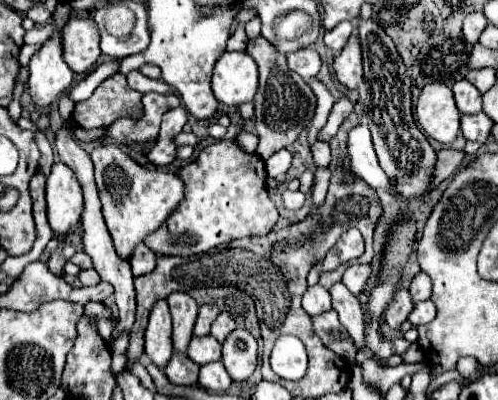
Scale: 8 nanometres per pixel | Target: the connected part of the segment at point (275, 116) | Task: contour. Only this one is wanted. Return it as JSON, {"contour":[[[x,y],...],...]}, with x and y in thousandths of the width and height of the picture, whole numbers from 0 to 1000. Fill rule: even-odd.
{"contour":[[[502,98],[494,128],[518,158],[522,173],[522,223],[510,243],[514,263],[514,328],[522,343],[514,383],[526,398],[538,398],[558,373],[578,368],[594,353],[594,343],[627,308],[631,273],[635,273],[635,238],[622,213],[586,178],[574,173],[574,138],[558,133],[534,98]]]}

